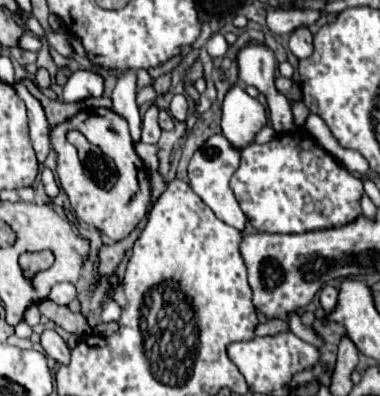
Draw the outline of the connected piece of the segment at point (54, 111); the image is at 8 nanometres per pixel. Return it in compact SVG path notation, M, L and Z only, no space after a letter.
M27 83L27 89L31 91L31 95L41 103L45 115L47 115L47 121L49 121L49 127L57 127L59 123L71 119L73 115L77 115L85 105L83 103L59 103L59 101L53 101L49 97L45 97L37 85L33 83Z

